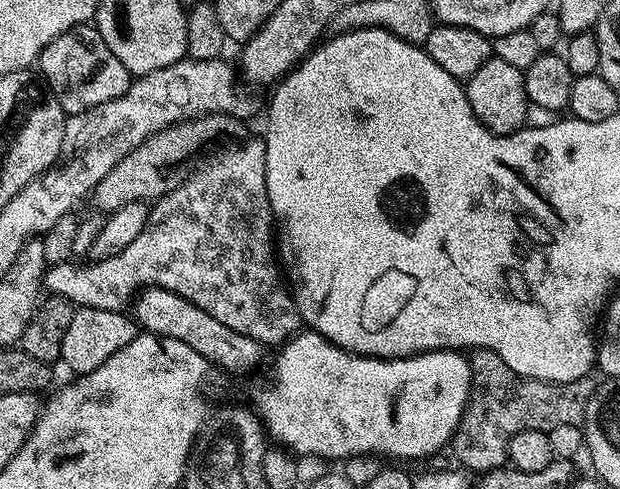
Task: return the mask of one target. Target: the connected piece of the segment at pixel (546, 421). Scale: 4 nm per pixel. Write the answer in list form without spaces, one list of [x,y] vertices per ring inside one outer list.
[[[476,349],[472,354],[475,355],[469,358],[471,390],[467,393],[467,405],[453,439],[455,458],[460,467],[486,472],[507,466],[507,445],[517,432],[549,431],[561,428],[561,424],[582,427],[585,408],[597,385],[594,377],[578,378],[572,382],[546,382],[513,372],[513,368],[509,368],[509,364],[492,350]]]

